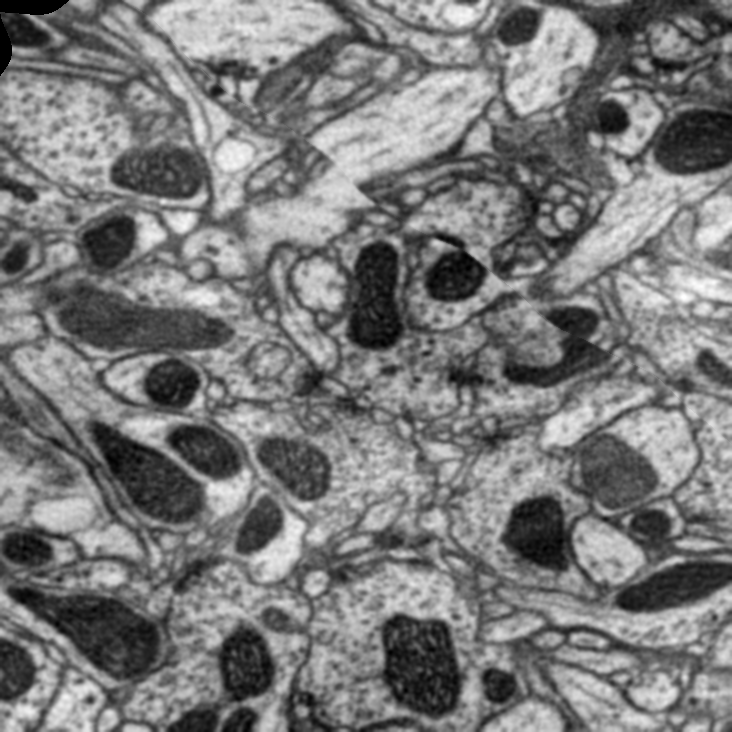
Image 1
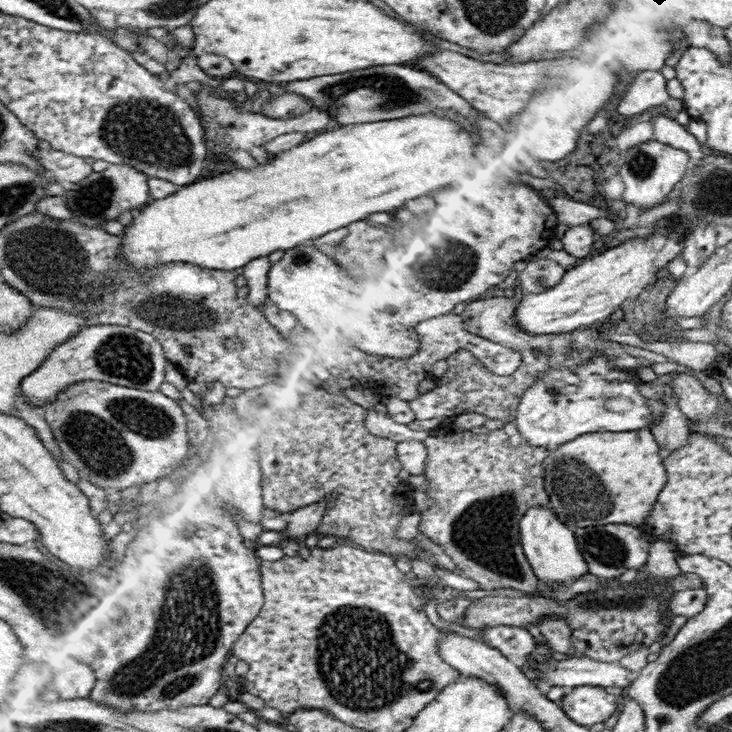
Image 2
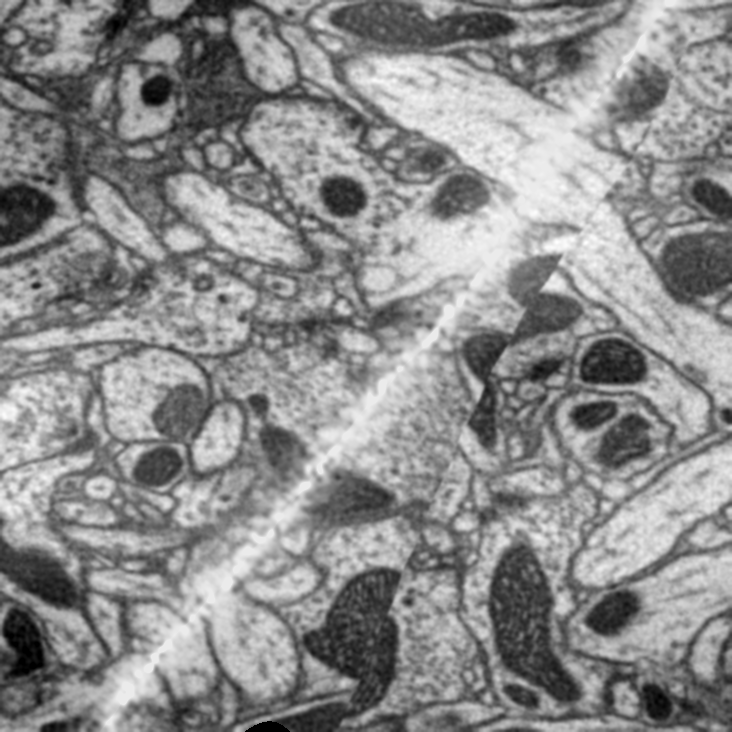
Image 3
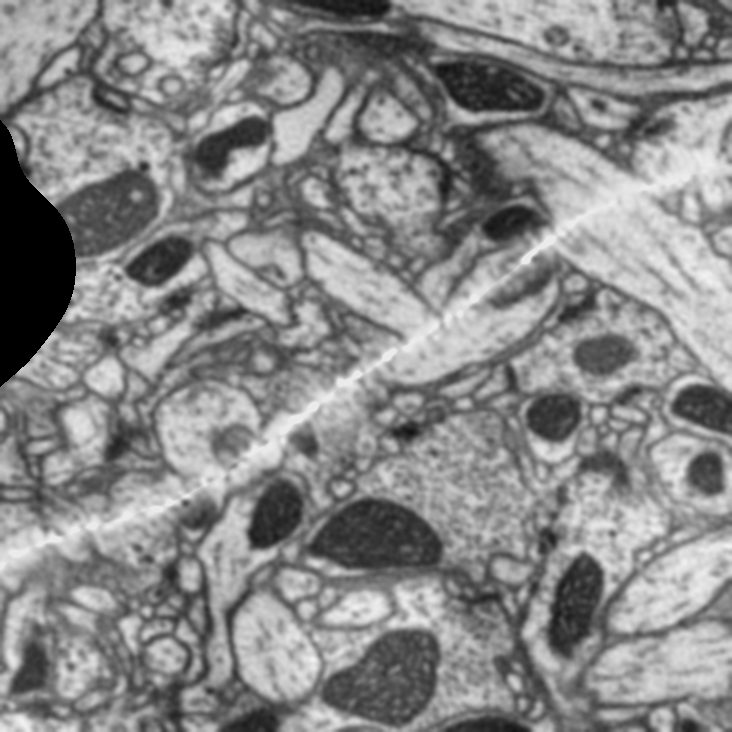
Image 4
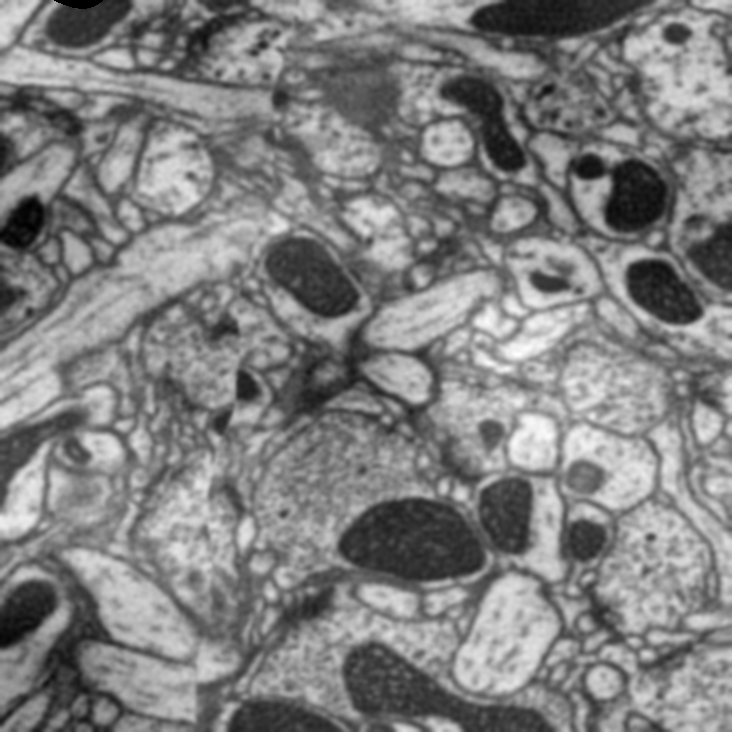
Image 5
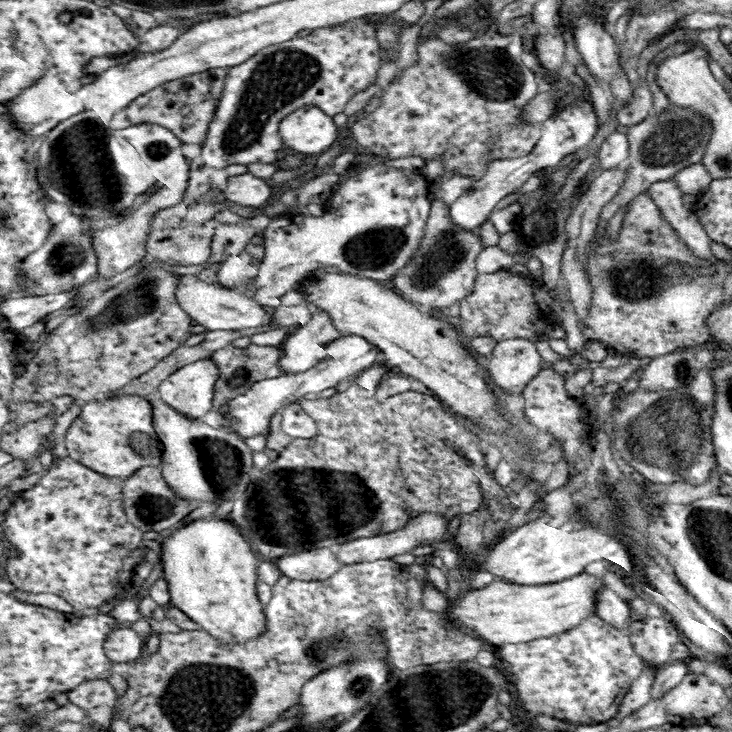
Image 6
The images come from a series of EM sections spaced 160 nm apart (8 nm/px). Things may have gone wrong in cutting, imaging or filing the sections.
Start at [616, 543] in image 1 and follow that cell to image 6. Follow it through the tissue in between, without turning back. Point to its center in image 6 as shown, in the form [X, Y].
[190, 391]

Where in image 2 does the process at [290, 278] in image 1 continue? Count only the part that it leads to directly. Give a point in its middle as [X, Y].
[466, 242]

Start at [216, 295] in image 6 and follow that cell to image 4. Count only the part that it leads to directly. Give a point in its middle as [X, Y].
[254, 295]

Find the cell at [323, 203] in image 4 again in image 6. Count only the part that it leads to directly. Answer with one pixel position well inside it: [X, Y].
[248, 190]

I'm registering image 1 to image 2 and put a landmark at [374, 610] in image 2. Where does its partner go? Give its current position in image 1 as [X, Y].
[430, 624]

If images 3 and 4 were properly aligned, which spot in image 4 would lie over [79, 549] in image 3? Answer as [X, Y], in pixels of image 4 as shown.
[101, 574]

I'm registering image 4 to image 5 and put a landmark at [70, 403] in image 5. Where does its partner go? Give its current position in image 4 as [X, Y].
[729, 402]

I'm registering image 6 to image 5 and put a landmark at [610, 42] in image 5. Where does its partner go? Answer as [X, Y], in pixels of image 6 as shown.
[134, 24]

